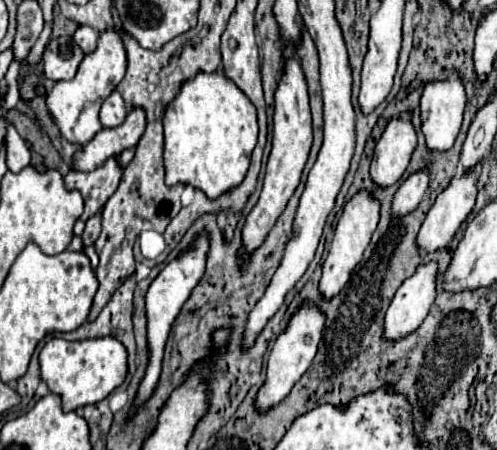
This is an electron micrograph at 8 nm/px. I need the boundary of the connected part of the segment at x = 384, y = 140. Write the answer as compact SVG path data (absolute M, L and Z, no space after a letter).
M389 119L381 139L375 145L375 157L371 161L371 177L381 187L393 185L405 173L411 153L417 147L417 131L411 119Z

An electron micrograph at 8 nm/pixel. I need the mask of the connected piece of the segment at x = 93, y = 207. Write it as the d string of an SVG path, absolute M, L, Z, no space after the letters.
M119 155L115 159L107 159L101 167L85 173L85 171L69 171L65 175L65 187L81 191L85 199L85 211L81 215L83 221L93 217L107 199L115 193L119 187L119 179L123 175L123 167L119 165Z

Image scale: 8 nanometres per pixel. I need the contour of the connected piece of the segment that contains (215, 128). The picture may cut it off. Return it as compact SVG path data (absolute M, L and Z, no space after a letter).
M199 73L195 79L185 81L179 95L169 103L165 117L165 183L175 185L193 185L201 189L209 199L237 187L247 173L251 151L257 143L257 113L247 95L225 75L221 73Z

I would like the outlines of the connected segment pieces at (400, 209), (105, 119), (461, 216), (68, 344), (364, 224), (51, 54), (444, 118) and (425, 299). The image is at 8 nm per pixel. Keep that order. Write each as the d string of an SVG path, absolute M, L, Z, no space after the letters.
M421 167L413 175L409 175L403 181L403 185L399 187L399 191L395 193L393 207L391 207L393 215L401 217L401 215L407 215L413 209L417 209L427 187L429 187L429 167Z
M113 91L105 101L103 101L103 107L101 107L101 125L111 129L111 127L117 127L123 123L127 111L125 111L125 105L123 105L123 97Z
M467 171L467 175L455 175L451 179L451 183L437 195L433 207L427 213L427 219L423 221L419 235L417 235L417 243L421 249L425 251L437 251L449 245L451 237L455 235L457 227L465 221L465 217L471 213L473 205L475 205L475 197L477 197L477 171Z
M61 336L45 343L39 353L41 379L49 385L51 393L61 395L63 411L75 411L79 407L103 401L115 387L127 377L127 349L115 337L65 341Z
M361 189L357 191L349 203L345 205L341 217L339 217L339 223L335 227L335 235L333 235L333 241L331 241L331 249L329 249L329 255L323 263L323 277L321 277L321 293L329 299L329 297L335 297L343 285L349 281L351 277L351 271L355 269L355 265L359 263L359 259L363 257L363 251L367 249L369 241L371 241L371 235L379 223L379 207L381 207L381 201L373 197L371 191L367 189Z
M71 37L51 39L45 53L43 53L45 77L49 77L51 81L73 79L83 57L85 57L83 49Z
M451 75L447 79L429 81L425 85L423 95L421 95L421 131L425 133L427 147L431 151L447 151L453 145L461 129L465 105L467 105L467 95L465 95L465 83L461 75Z
M437 261L419 265L415 275L411 275L401 283L385 315L387 339L401 339L413 333L423 323L437 295L435 285L437 285Z

